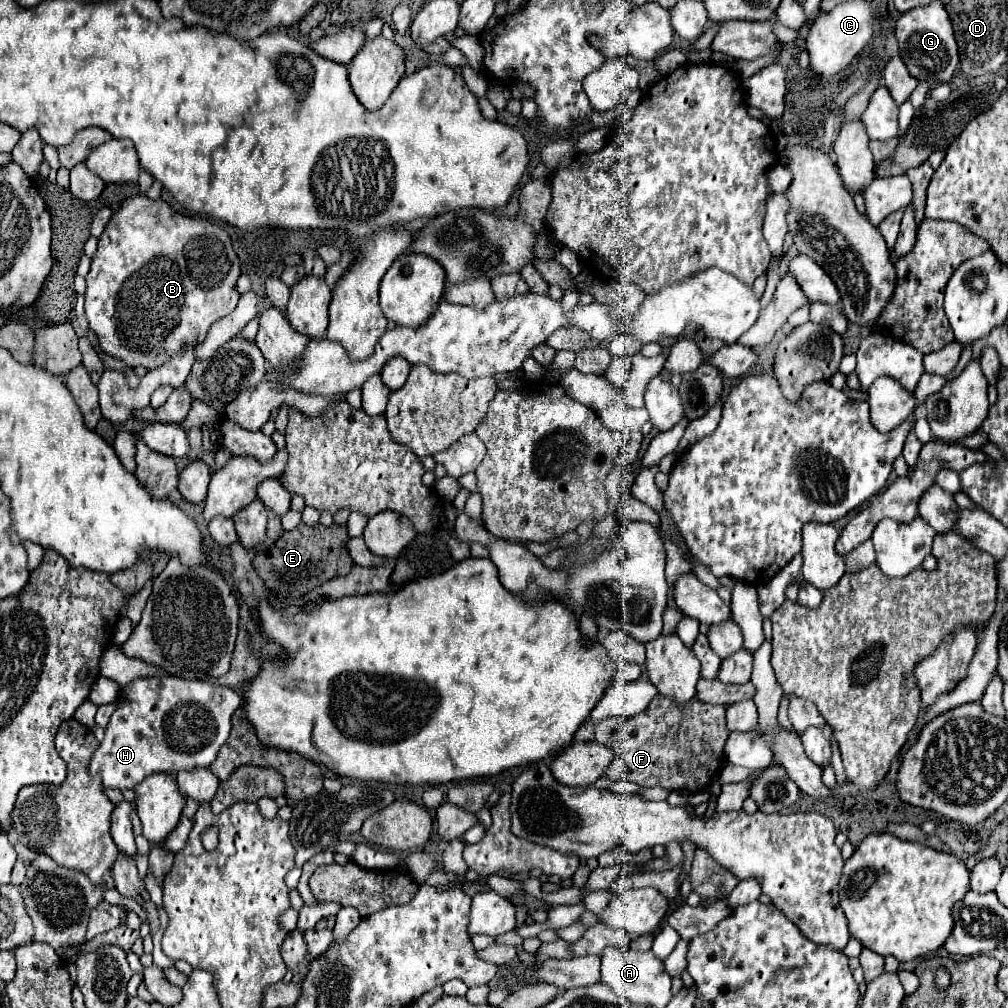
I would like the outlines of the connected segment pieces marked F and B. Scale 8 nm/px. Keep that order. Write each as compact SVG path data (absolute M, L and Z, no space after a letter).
M657 695L645 711L641 711L633 717L619 717L619 719L611 717L611 719L603 719L603 721L591 721L591 719L585 721L577 729L573 741L595 741L595 743L607 745L615 755L615 761L607 769L607 775L613 781L627 779L641 787L659 785L667 791L697 793L703 789L703 771L713 781L717 777L719 769L723 767L723 747L729 737L729 729L725 723L725 711L727 711L727 705L701 703L697 697L691 699L689 703L685 703L685 707L677 707L677 703L673 703L671 699Z
M137 195L121 203L99 237L99 247L87 273L85 315L107 355L131 367L143 365L145 369L155 369L185 345L199 345L209 327L235 309L239 301L235 289L239 273L239 259L225 229L207 219L181 215L163 199L153 201L145 195Z

